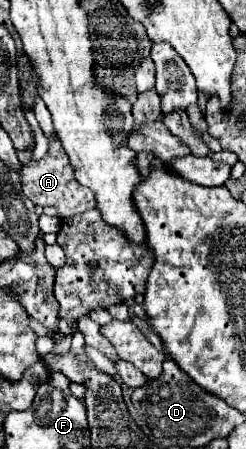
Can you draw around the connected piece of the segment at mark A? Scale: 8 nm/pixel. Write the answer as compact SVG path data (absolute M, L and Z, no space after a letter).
M50 139L50 149L48 153L40 159L40 161L30 161L28 165L22 165L22 193L40 207L56 207L60 211L62 219L74 217L78 213L90 211L96 207L96 197L88 187L82 187L76 179L74 179L74 171L72 165L68 161L68 155L64 153L62 145L58 139Z

